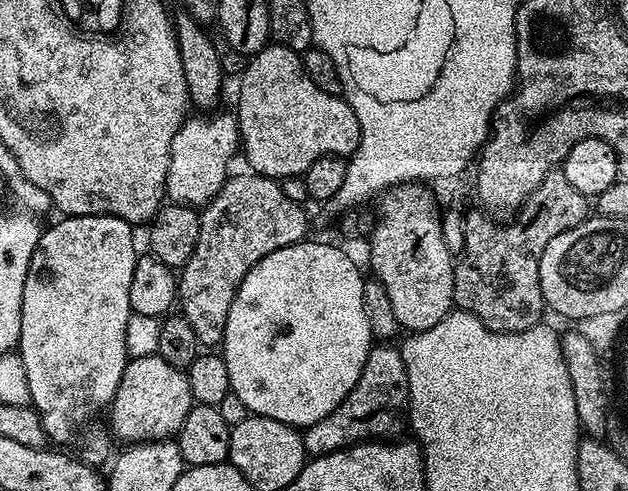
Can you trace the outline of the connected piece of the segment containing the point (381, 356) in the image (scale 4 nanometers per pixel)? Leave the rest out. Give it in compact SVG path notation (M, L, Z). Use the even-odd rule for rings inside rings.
M387 342L376 343L365 358L361 378L357 378L357 386L349 390L345 402L341 402L341 406L337 406L333 414L321 418L321 422L309 426L302 433L308 457L324 456L339 448L350 448L353 444L366 442L372 438L391 438L396 435L393 425L379 424L379 420L385 419L390 412L408 407L407 371L403 354L398 347L390 348L391 346Z

